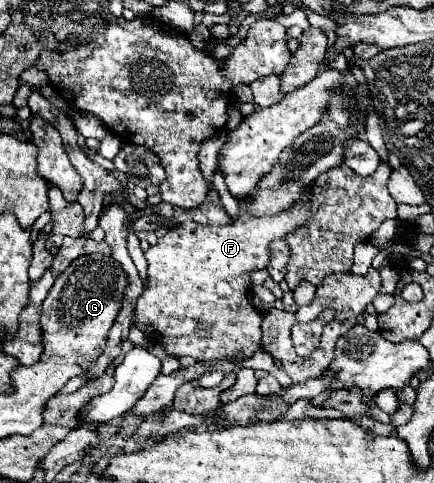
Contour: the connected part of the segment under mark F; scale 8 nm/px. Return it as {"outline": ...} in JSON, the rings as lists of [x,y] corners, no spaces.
{"outline":[[[303,191],[303,199],[285,211],[283,215],[273,217],[251,217],[241,215],[233,221],[233,225],[225,227],[205,227],[197,223],[185,223],[183,227],[167,231],[157,245],[151,245],[145,251],[147,267],[147,285],[137,299],[133,325],[141,331],[151,325],[157,343],[173,357],[189,355],[197,361],[211,361],[211,359],[231,359],[231,361],[245,361],[255,351],[261,351],[261,313],[251,303],[251,271],[265,269],[269,263],[269,241],[277,237],[287,237],[299,223],[305,223],[311,213],[307,211],[307,203],[311,201],[311,193]]]}

